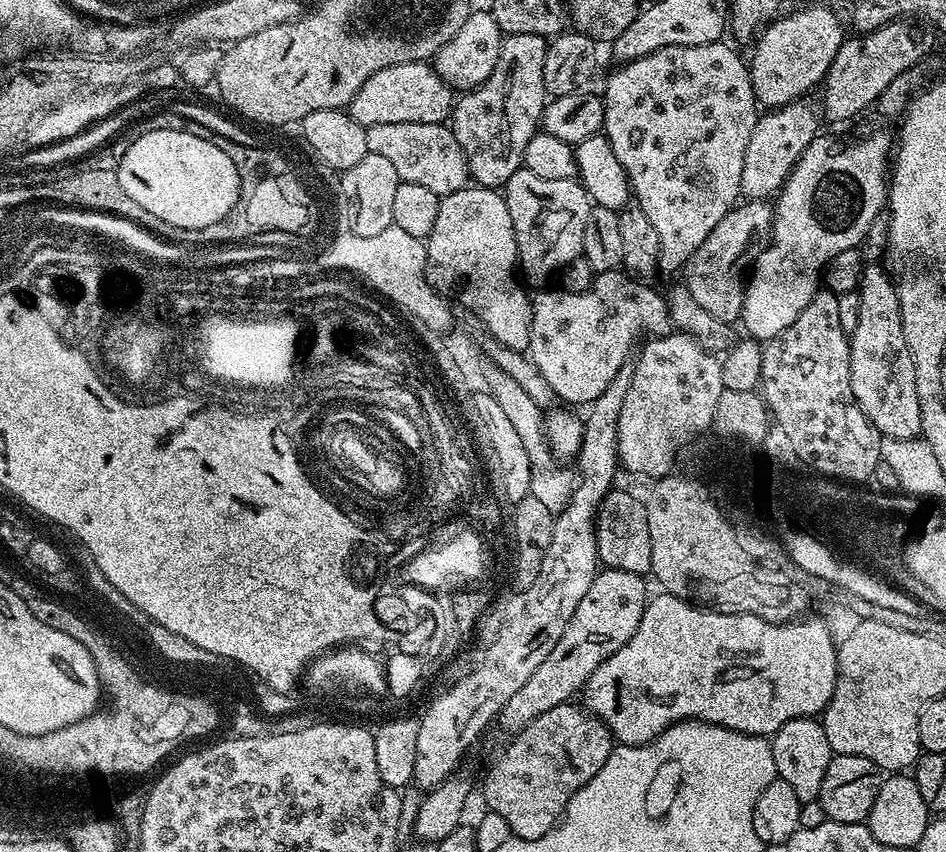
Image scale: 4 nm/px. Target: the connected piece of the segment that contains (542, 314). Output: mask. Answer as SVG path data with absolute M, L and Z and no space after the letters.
M627 271L602 272L585 292L540 292L531 297L532 329L526 349L527 355L544 377L551 395L569 400L569 405L592 403L614 382L618 370L630 358L628 347L636 331L652 332L653 337L665 335L669 331L668 300L660 297L648 282L633 278Z

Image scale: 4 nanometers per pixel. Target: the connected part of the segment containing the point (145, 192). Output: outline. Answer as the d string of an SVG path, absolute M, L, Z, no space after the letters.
M154 130L138 138L121 158L120 167L115 169L115 174L118 182L122 182L122 190L126 190L126 194L130 194L130 198L134 198L134 202L138 202L142 210L150 210L150 214L155 214L180 230L199 230L212 226L230 215L240 198L238 170L229 155L214 146L213 142L175 130Z

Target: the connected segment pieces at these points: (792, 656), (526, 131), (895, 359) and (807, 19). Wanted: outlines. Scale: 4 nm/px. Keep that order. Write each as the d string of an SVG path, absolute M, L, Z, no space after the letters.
M661 591L659 595L653 595L647 606L644 607L642 622L638 622L638 630L634 630L630 642L626 642L622 646L622 650L610 654L610 658L606 658L606 662L602 662L602 666L598 666L598 670L594 670L594 674L590 674L590 678L585 682L582 689L583 707L593 716L604 721L604 724L612 732L613 741L617 745L649 744L655 736L660 736L672 724L678 724L682 720L705 720L707 724L720 724L724 728L741 732L747 736L771 738L786 722L803 716L819 717L828 707L836 685L836 650L838 644L835 639L832 641L832 632L822 621L801 618L786 624L771 624L749 612L746 614L718 612L709 610L704 606L697 606L695 603L677 596L671 596L666 591Z
M514 34L504 36L500 57L486 82L479 88L465 91L464 96L455 101L450 117L450 127L458 146L462 146L462 154L468 163L469 177L481 188L503 189L510 174L514 174L522 167L526 146L530 138L541 127L546 103L542 66L546 62L548 40L538 34Z
M869 263L865 267L858 289L860 309L858 326L850 334L850 386L857 406L881 437L893 440L915 440L921 435L922 410L918 406L916 367L908 349L908 339L902 326L900 299L889 269Z
M808 4L789 16L784 14L773 19L759 33L752 60L750 56L748 73L756 99L765 109L780 108L793 100L807 97L807 92L823 81L824 75L830 70L830 62L834 62L834 54L838 54L846 39L842 16L841 20L834 9L824 4Z

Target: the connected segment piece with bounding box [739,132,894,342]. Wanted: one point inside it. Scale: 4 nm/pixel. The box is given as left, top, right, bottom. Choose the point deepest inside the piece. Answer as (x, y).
(834, 193)

